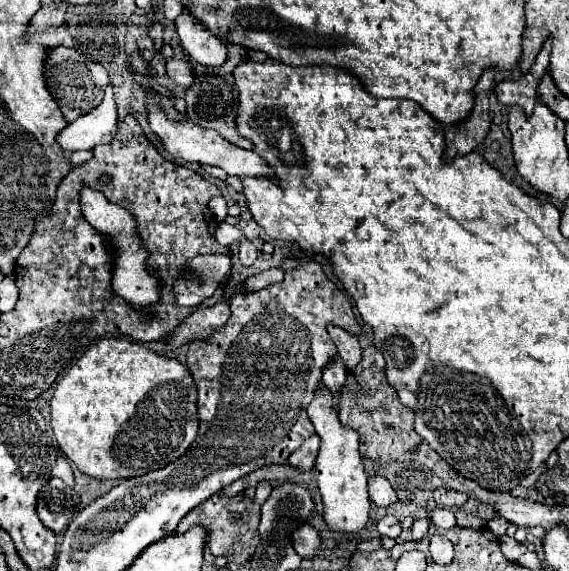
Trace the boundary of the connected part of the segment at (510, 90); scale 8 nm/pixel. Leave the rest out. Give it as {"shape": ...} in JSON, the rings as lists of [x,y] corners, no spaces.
{"shape":[[[550,39],[542,45],[534,65],[530,71],[520,75],[518,79],[504,79],[502,83],[496,85],[496,95],[500,103],[504,105],[522,105],[526,115],[532,113],[534,103],[536,103],[536,93],[538,93],[538,83],[550,63]]]}

